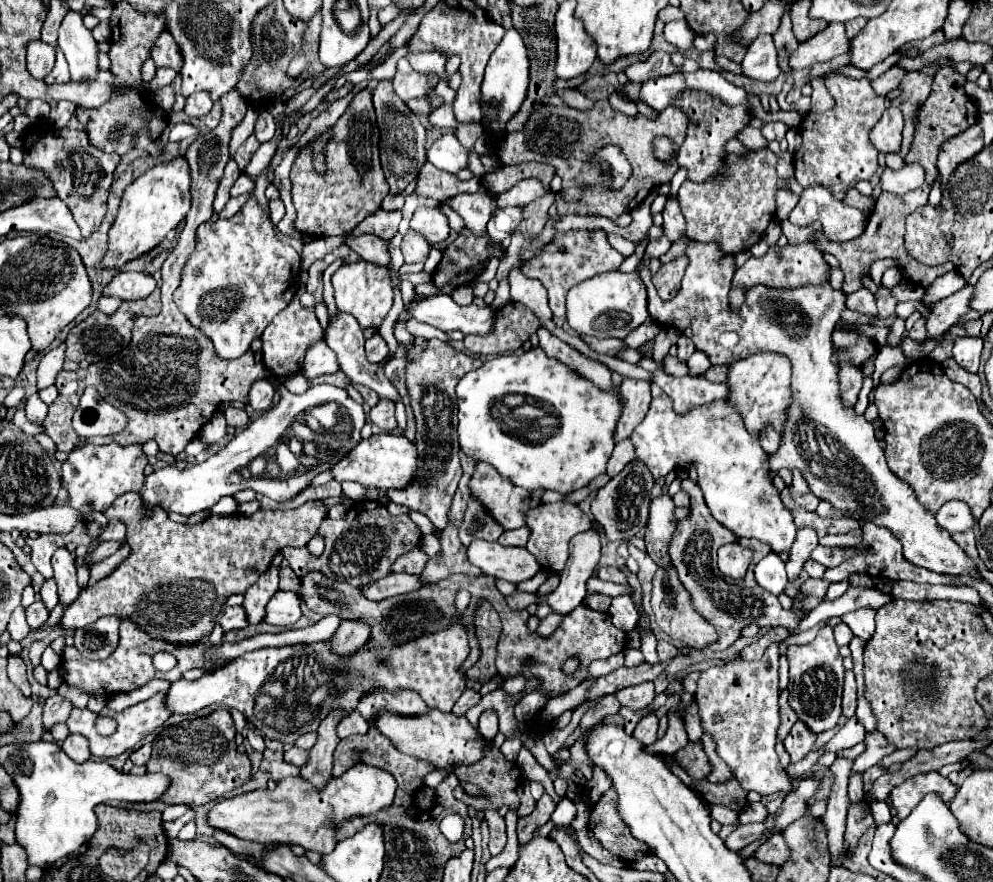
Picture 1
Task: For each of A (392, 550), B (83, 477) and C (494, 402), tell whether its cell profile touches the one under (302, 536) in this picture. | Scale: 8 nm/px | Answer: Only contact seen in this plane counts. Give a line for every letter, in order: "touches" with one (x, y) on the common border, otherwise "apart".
A: touches (293, 547)
B: touches (120, 497)
C: apart

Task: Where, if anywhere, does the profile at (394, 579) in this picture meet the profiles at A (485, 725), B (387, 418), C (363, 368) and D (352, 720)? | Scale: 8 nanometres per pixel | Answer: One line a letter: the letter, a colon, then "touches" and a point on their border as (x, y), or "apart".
A: apart
B: apart
C: apart
D: apart

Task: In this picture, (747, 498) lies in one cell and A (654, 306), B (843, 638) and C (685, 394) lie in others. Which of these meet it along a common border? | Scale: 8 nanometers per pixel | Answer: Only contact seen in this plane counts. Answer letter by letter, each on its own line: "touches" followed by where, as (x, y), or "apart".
A: touches (768, 463)
B: apart
C: touches (672, 403)

